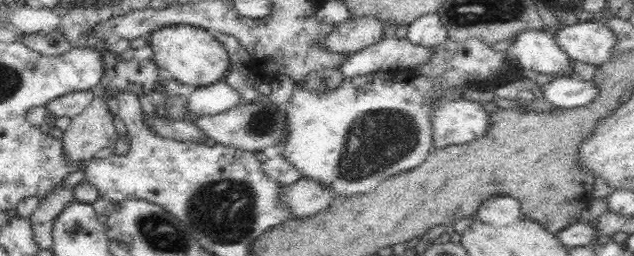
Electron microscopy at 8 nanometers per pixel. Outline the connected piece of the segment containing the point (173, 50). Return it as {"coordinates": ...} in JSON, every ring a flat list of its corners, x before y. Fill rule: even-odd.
{"coordinates":[[166,25,158,28,147,36,154,58,152,61,162,69,167,69,173,79,188,85,208,86,216,81,224,80,230,69,230,57,223,44,216,40,215,34,193,25]]}

